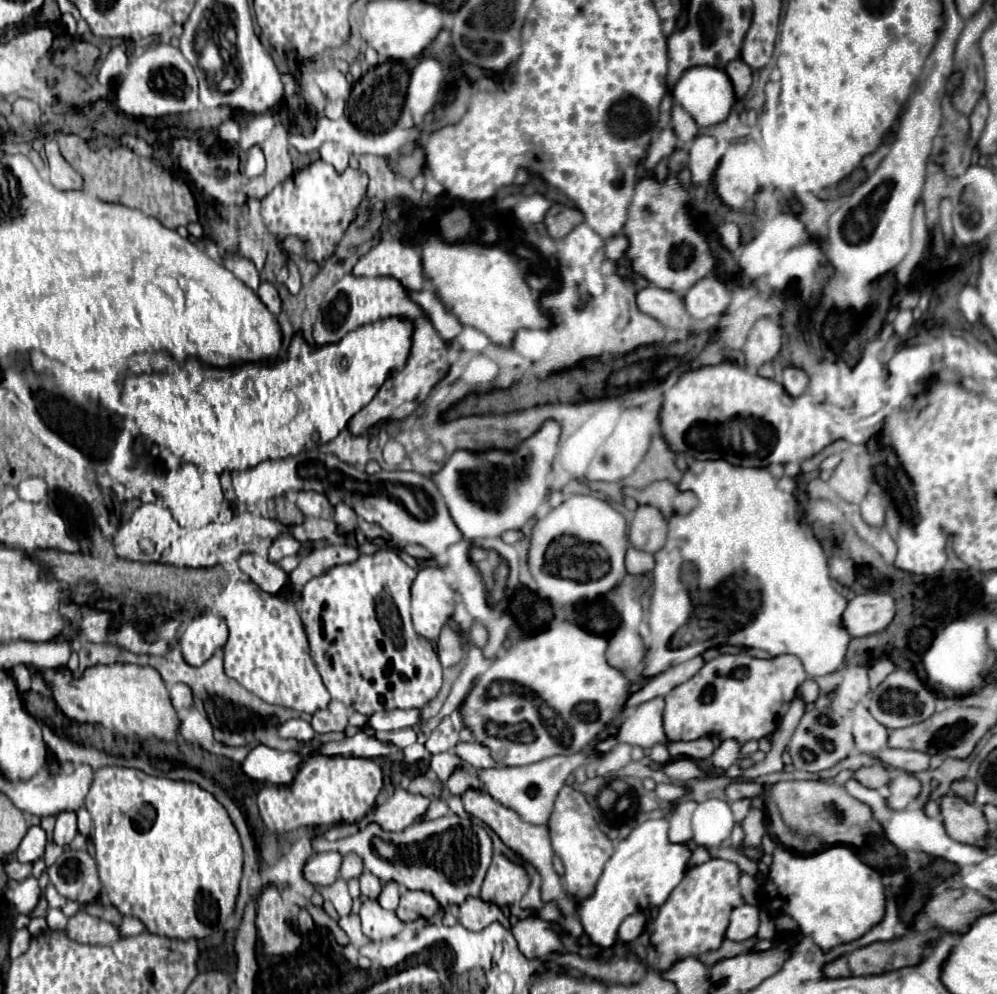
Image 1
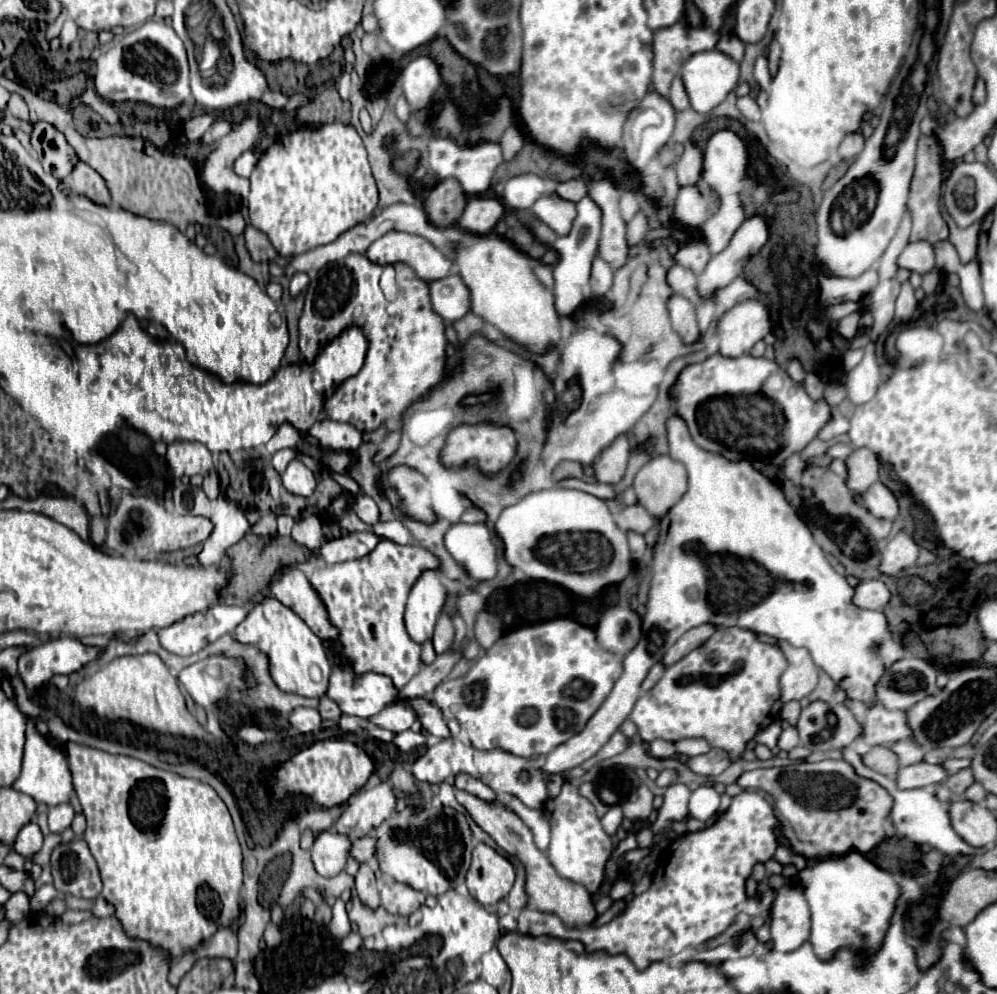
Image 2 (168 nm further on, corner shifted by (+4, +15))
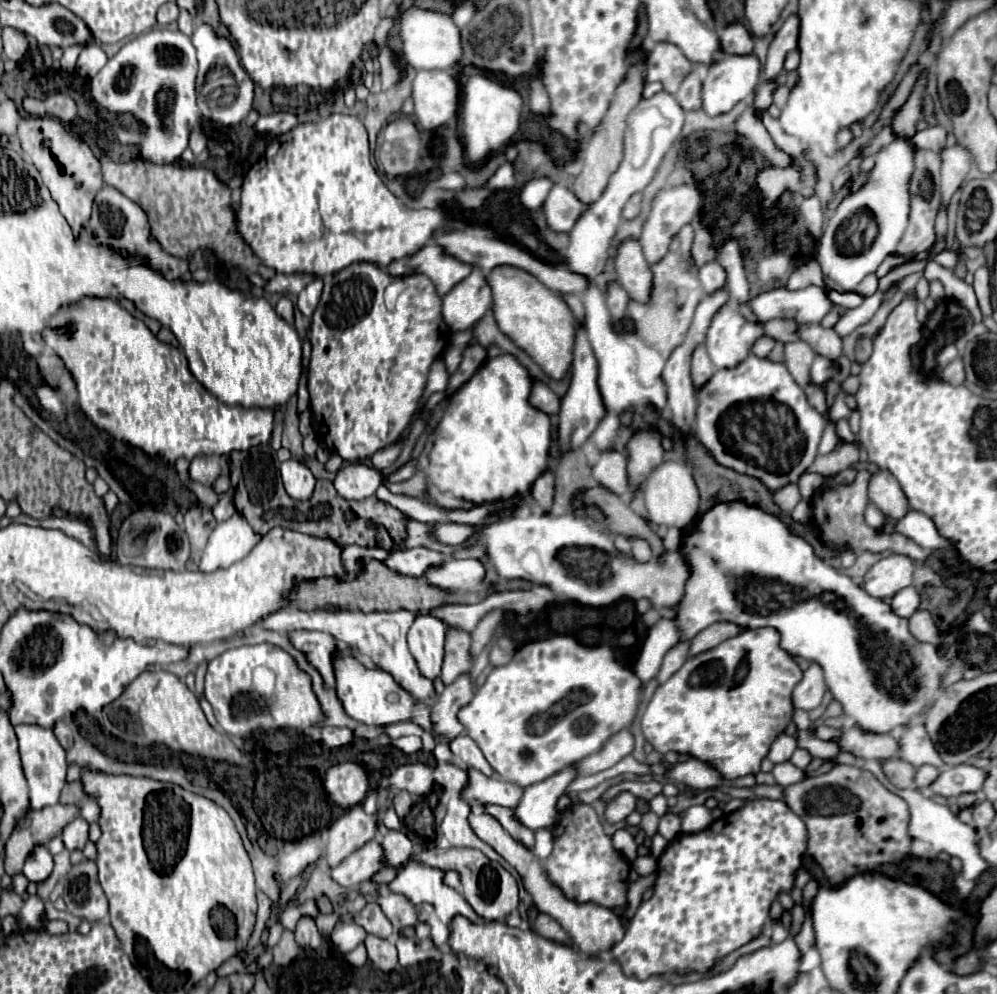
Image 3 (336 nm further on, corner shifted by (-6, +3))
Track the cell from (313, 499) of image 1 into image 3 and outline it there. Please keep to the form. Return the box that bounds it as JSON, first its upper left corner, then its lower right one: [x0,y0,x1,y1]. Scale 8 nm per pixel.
[280,460,316,500]

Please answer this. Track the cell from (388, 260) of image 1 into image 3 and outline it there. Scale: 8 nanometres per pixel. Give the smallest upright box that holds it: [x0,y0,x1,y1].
[386,244,472,296]

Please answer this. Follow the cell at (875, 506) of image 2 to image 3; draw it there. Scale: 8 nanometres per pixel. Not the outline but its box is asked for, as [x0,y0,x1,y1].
[894,510,946,550]

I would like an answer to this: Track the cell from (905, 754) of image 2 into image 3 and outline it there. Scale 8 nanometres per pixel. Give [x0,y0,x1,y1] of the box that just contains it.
[914,766,940,788]

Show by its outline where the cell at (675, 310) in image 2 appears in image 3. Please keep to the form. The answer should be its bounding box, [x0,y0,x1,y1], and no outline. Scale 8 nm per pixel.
[692,344,716,390]

